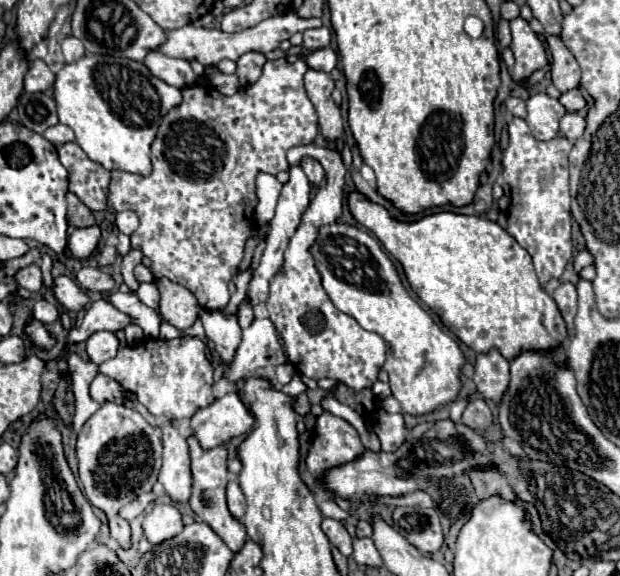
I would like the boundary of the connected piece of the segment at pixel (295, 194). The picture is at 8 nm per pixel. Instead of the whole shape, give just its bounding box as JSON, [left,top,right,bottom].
[248,166,312,306]

